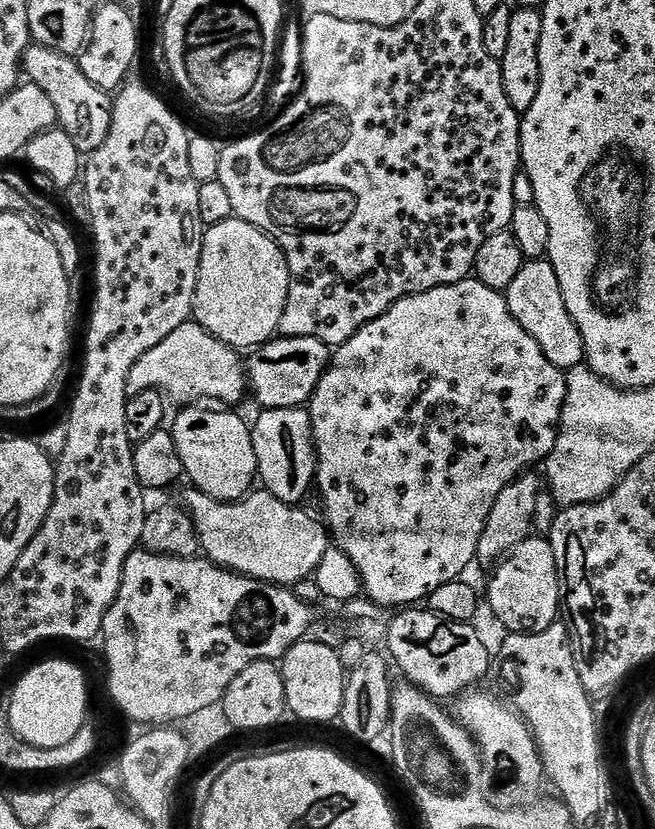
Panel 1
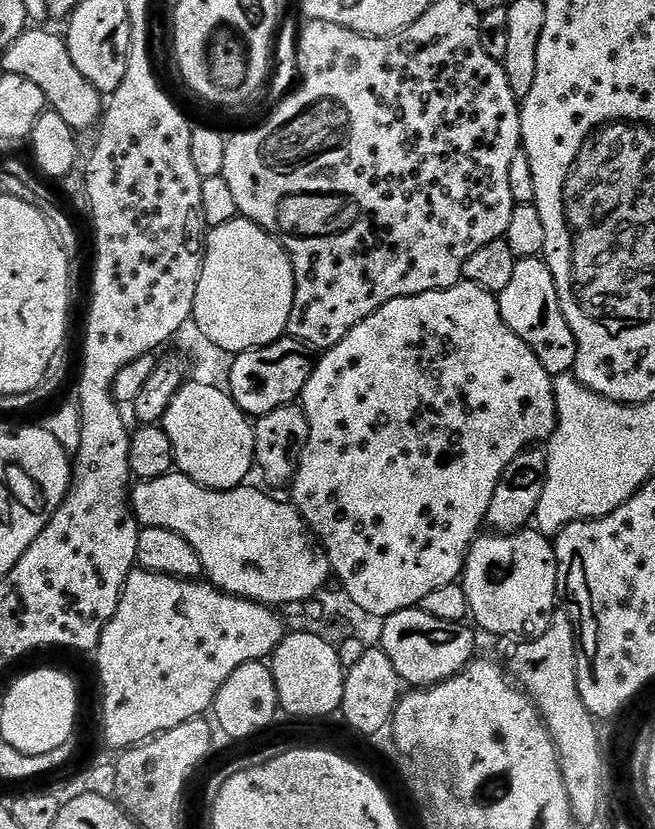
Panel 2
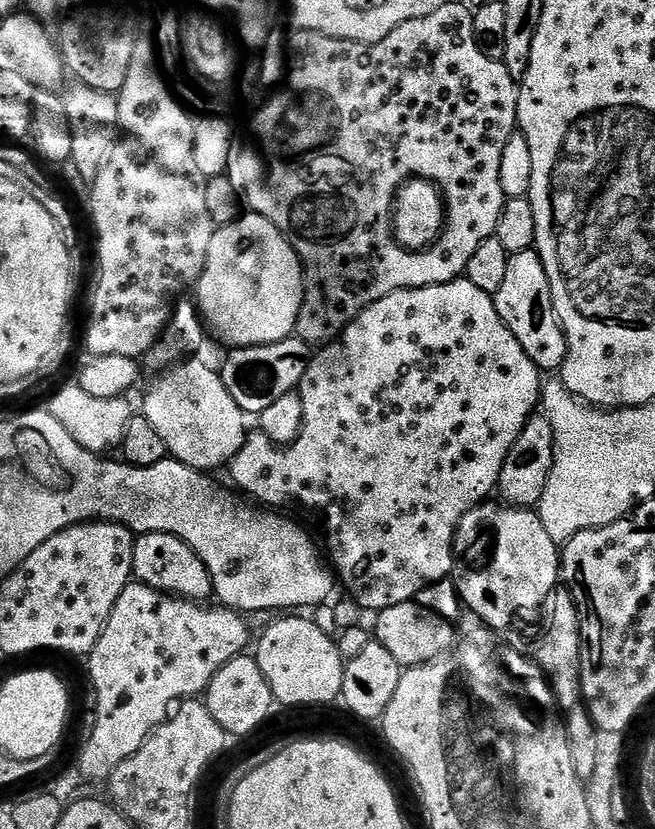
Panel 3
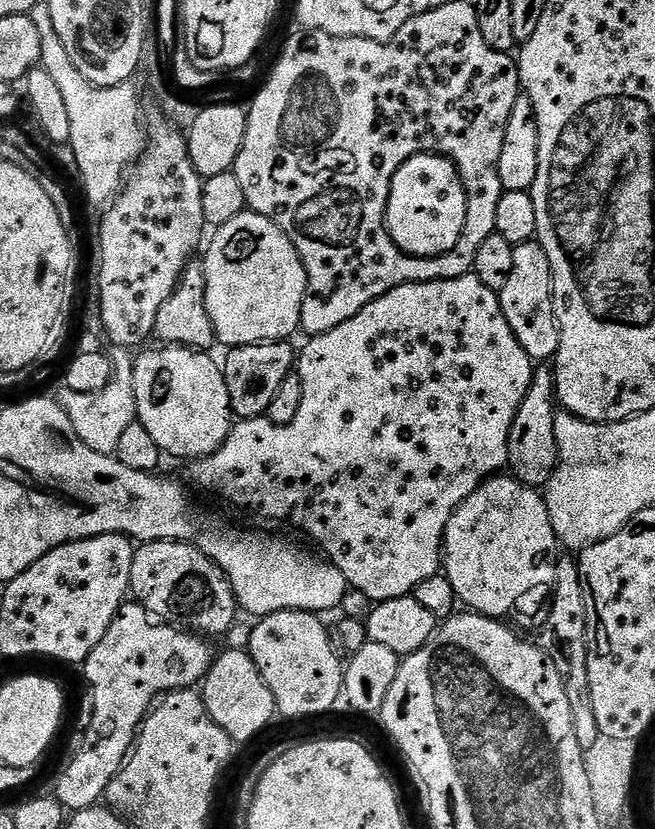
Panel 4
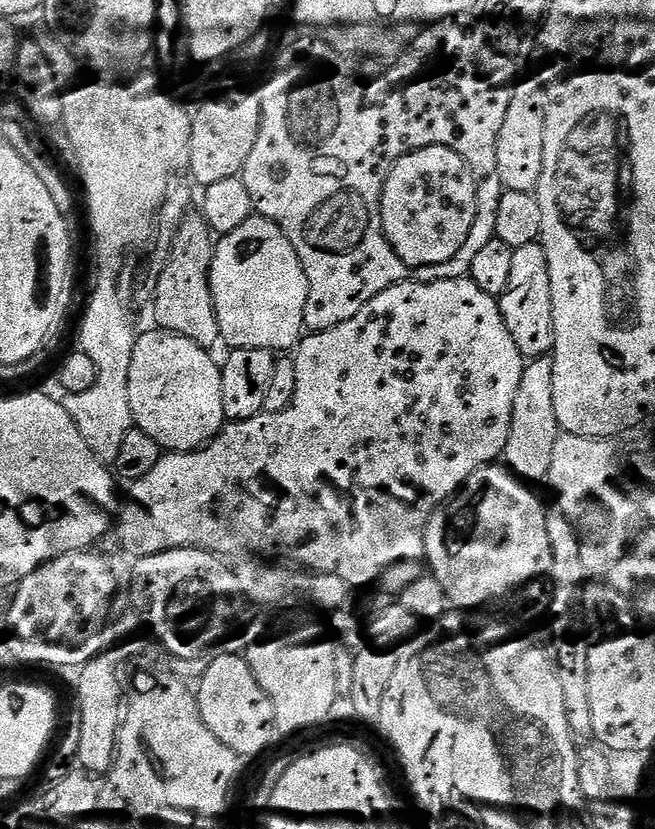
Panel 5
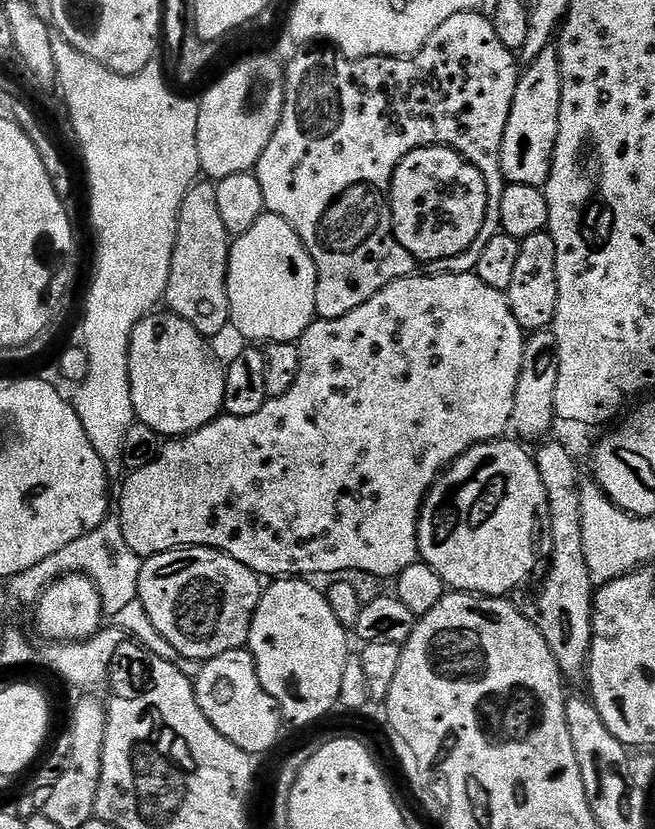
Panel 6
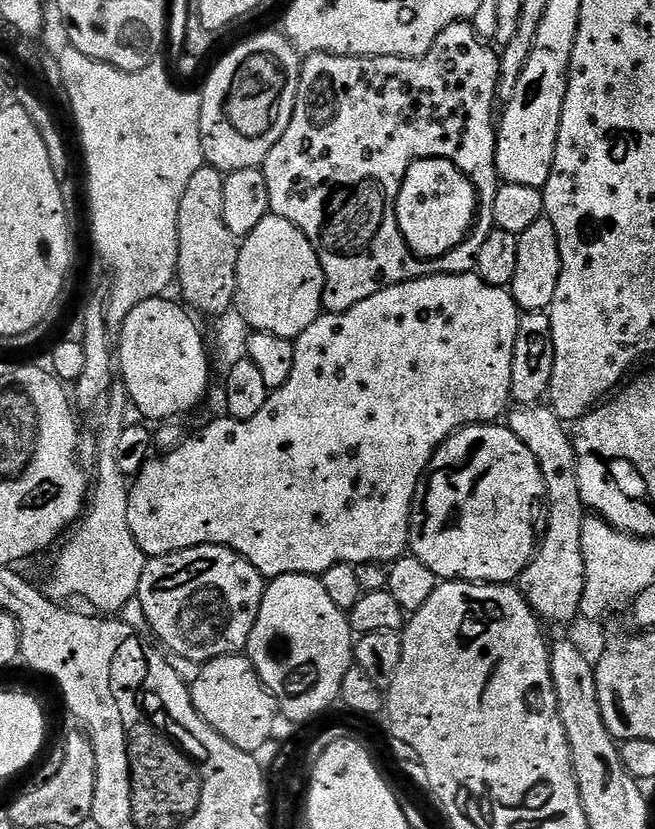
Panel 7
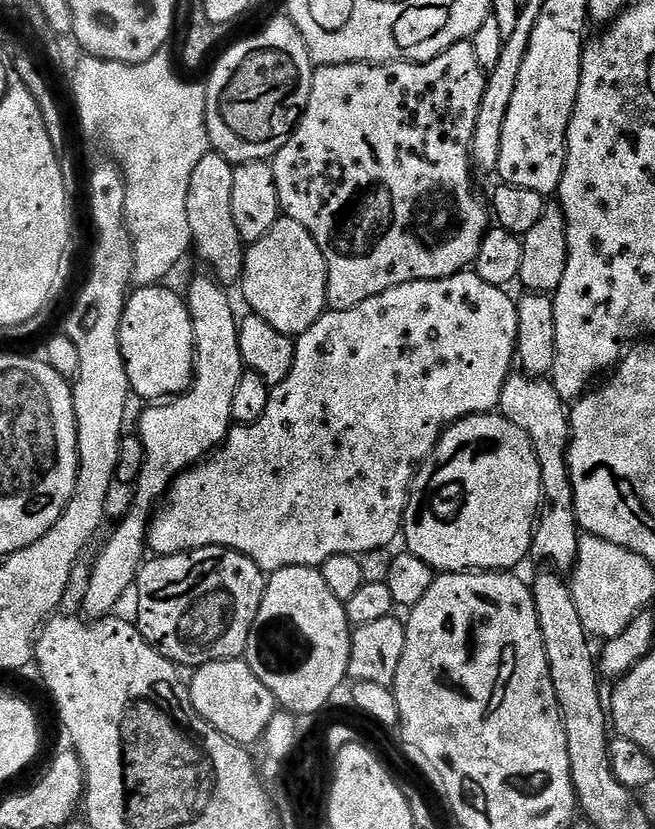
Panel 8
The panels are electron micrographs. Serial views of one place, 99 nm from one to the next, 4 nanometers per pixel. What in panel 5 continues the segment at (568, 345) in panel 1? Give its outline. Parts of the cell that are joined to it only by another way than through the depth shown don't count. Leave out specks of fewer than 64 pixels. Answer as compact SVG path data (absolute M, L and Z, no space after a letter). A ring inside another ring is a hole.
M543 243L527 244L516 249L510 286L506 286L499 302L510 334L514 342L518 342L518 350L525 358L551 353L554 346L554 302L550 262Z

